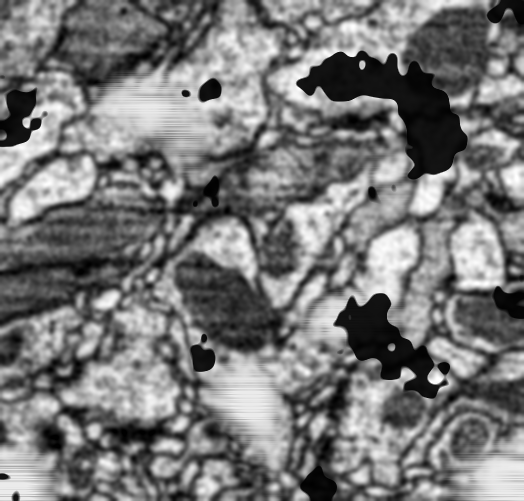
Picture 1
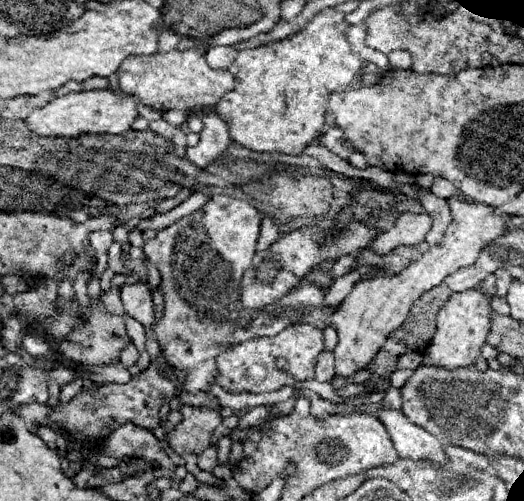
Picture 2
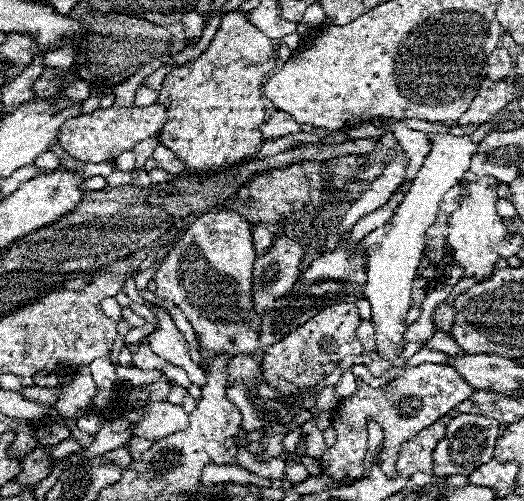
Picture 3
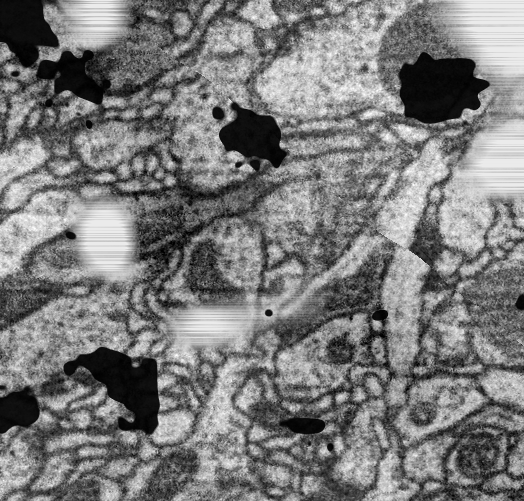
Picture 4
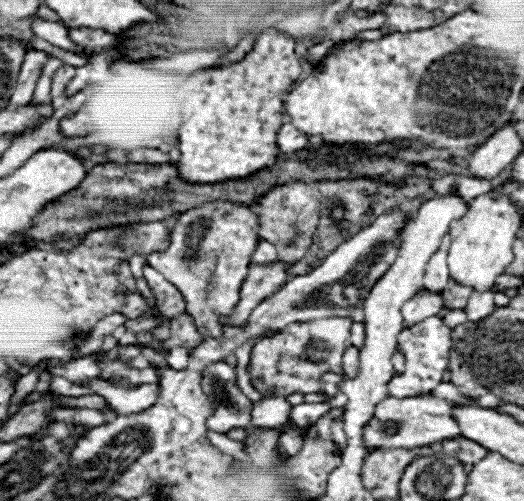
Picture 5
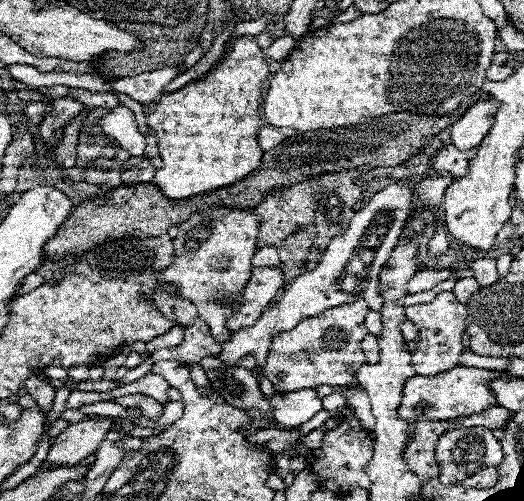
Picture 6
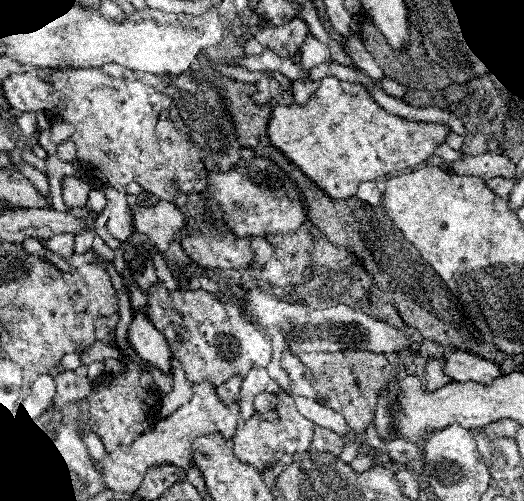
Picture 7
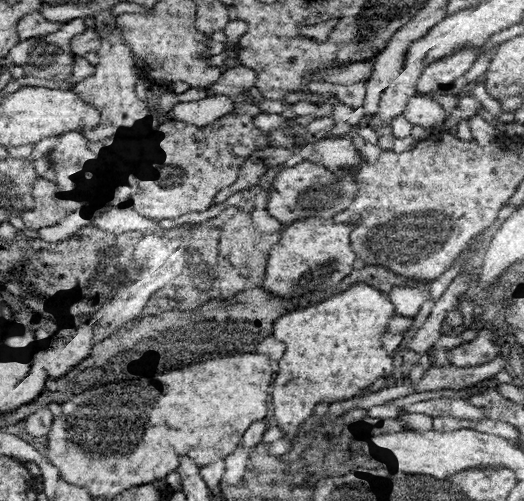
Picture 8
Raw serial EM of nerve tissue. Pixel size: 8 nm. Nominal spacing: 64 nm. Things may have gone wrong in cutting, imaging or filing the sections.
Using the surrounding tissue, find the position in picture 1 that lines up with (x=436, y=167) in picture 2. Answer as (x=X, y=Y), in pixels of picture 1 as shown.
(x=389, y=105)

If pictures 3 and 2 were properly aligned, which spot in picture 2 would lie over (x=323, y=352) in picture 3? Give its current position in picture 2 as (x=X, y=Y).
(x=278, y=368)

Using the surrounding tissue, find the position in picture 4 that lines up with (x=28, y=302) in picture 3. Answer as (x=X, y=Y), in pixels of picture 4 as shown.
(x=38, y=310)

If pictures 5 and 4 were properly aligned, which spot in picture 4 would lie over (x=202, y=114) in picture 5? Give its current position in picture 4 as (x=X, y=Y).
(x=191, y=133)

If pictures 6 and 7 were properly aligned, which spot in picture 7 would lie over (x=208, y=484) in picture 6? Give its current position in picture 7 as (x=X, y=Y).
(x=24, y=322)

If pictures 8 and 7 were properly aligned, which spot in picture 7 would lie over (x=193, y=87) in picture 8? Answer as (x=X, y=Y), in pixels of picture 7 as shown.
(x=141, y=371)

